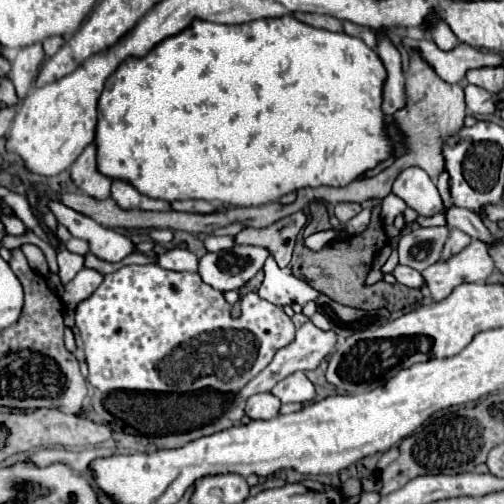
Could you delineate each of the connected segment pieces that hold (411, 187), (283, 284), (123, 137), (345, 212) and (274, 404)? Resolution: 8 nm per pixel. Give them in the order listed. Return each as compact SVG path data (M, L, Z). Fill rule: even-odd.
M409 167L403 171L393 183L393 193L401 197L407 207L415 209L417 215L433 217L435 213L443 211L443 201L435 183L419 167Z
M271 257L265 261L263 273L265 279L259 287L259 295L273 305L305 305L307 301L315 301L319 297L313 287L309 287L303 279L295 277L287 269L281 269Z
M291 15L275 19L259 19L243 25L219 25L211 21L193 21L193 25L175 37L161 41L145 57L127 59L107 79L99 99L99 123L97 123L97 165L99 171L111 179L127 179L137 191L153 199L177 201L177 199L205 199L219 201L235 207L253 207L279 201L283 195L303 187L345 187L359 179L363 173L377 167L393 153L393 141L383 131L383 85L387 71L379 55L369 49L361 39L347 33L333 33L315 29L297 21Z
M339 203L339 205L335 205L335 217L337 217L341 223L347 223L347 221L353 219L359 211L361 211L361 205L359 205L359 203Z
M257 393L247 399L245 413L249 419L273 419L279 415L281 401L273 393Z

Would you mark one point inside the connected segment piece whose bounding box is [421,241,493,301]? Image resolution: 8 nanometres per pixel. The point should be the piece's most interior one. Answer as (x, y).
(473, 263)

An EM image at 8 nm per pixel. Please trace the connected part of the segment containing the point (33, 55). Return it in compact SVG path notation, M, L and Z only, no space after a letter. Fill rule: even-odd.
M41 43L29 45L29 47L21 47L21 49L5 49L5 57L11 63L11 81L17 89L19 99L23 99L29 93L31 81L37 75L43 59L45 59L45 51Z

